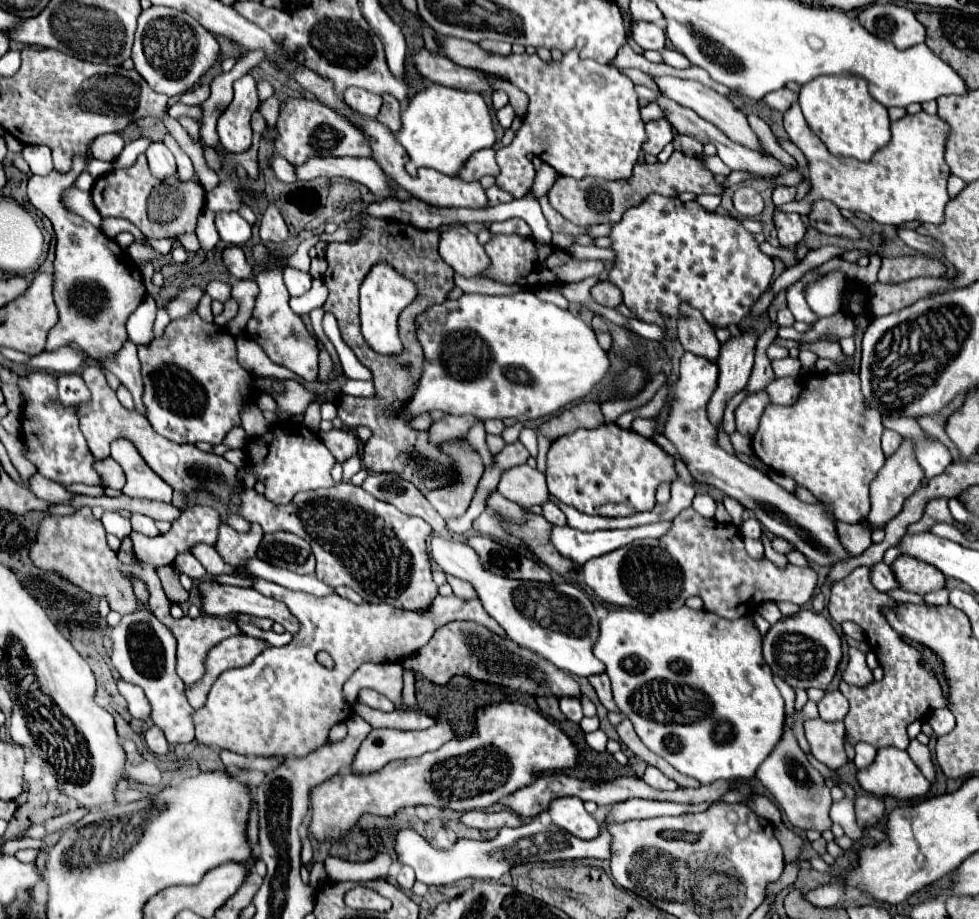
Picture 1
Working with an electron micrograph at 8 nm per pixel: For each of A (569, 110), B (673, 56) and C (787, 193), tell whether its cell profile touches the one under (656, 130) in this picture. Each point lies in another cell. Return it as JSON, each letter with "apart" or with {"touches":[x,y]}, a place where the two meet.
{"A":{"touches":[646,136]},"B":"apart","C":"apart"}

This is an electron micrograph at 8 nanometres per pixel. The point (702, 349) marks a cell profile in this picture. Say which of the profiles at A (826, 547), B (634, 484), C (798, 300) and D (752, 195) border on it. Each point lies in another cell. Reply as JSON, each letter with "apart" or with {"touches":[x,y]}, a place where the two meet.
{"A":{"touches":[701,356]},"B":"apart","C":"apart","D":"apart"}

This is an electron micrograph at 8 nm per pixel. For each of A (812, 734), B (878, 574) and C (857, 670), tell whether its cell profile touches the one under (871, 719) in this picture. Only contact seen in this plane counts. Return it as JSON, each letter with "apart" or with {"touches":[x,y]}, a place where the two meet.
{"A":{"touches":[844,727]},"B":{"touches":[873,585]},"C":{"touches":[857,686]}}

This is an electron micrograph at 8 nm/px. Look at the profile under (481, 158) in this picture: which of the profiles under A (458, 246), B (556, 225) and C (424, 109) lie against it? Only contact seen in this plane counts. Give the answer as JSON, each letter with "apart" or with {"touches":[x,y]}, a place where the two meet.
{"A":"apart","B":"apart","C":{"touches":[470,156]}}

